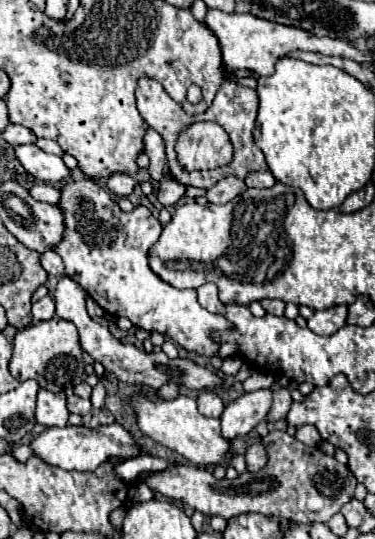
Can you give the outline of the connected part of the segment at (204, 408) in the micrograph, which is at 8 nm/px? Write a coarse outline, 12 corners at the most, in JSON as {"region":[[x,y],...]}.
{"region":[[201,391],[197,407],[205,417],[221,417],[223,401],[215,391]]}

